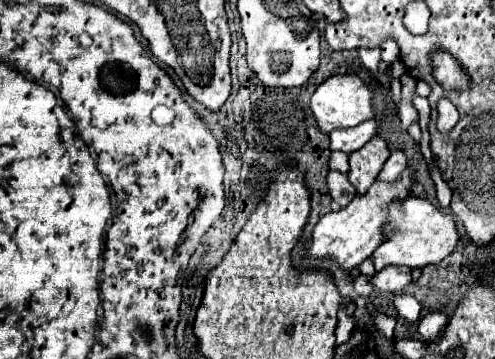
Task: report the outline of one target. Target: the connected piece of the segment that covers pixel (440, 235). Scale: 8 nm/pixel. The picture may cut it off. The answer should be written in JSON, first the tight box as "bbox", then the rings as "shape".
{"bbox":[372,196,460,272],"shape":[[[412,196],[404,202],[392,204],[390,224],[392,224],[390,238],[372,254],[376,272],[380,272],[384,266],[390,264],[408,266],[408,268],[424,268],[428,264],[438,264],[446,256],[450,256],[460,242],[460,234],[456,230],[454,218],[446,210],[436,208],[430,200],[424,198]]]}

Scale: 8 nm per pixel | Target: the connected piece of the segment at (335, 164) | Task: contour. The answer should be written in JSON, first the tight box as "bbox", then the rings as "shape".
{"bbox":[330,152,348,174],"shape":[[[332,152],[332,156],[330,156],[330,168],[336,170],[336,172],[346,174],[348,172],[348,154]]]}

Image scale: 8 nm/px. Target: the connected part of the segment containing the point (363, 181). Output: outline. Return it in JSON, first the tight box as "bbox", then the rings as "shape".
{"bbox":[348,136,390,194],"shape":[[[380,136],[372,138],[370,144],[364,144],[364,148],[350,154],[348,180],[354,184],[358,194],[364,194],[372,186],[388,156],[390,156],[388,142]]]}

